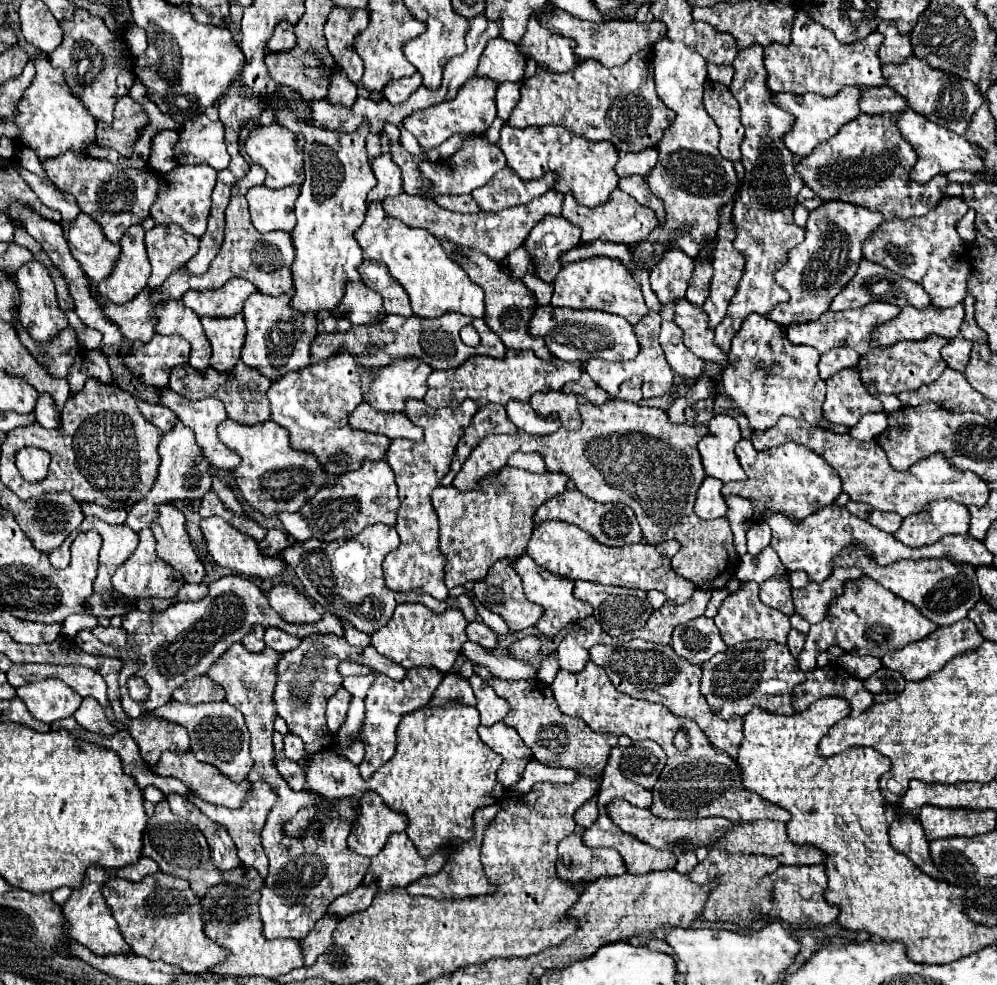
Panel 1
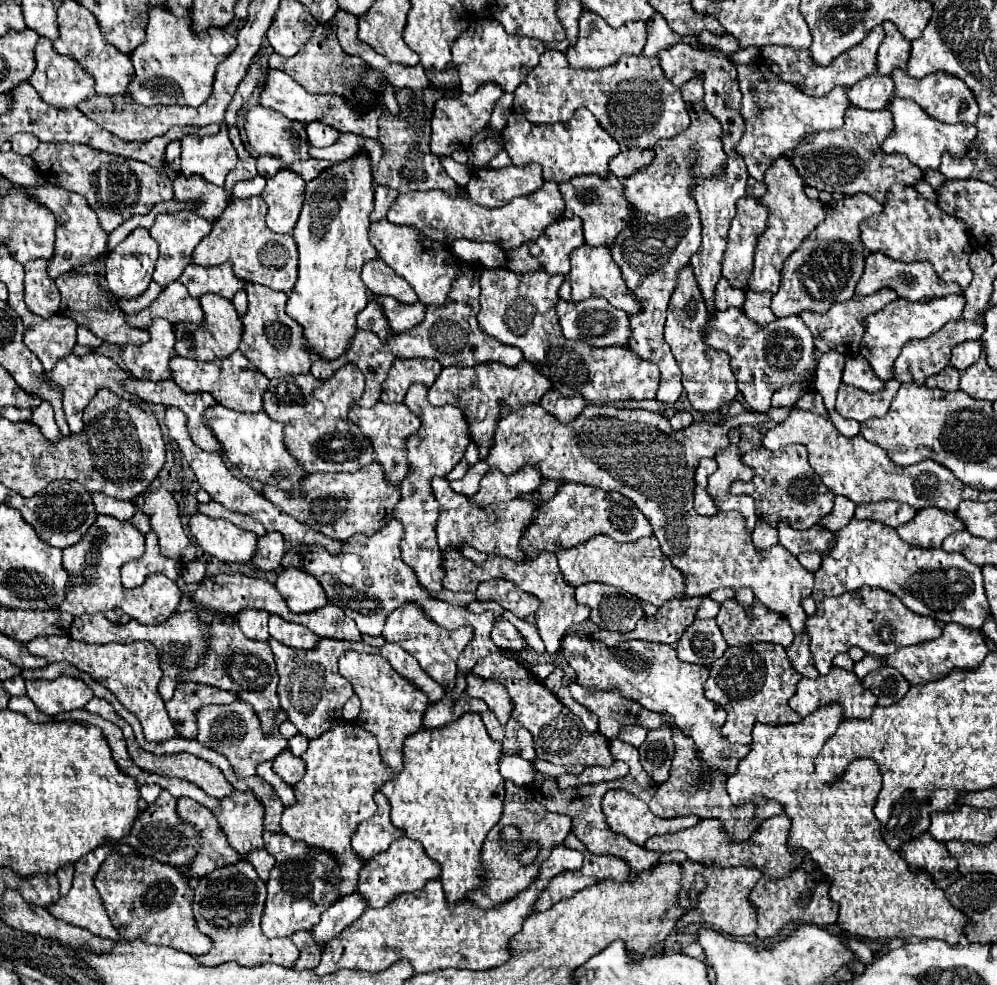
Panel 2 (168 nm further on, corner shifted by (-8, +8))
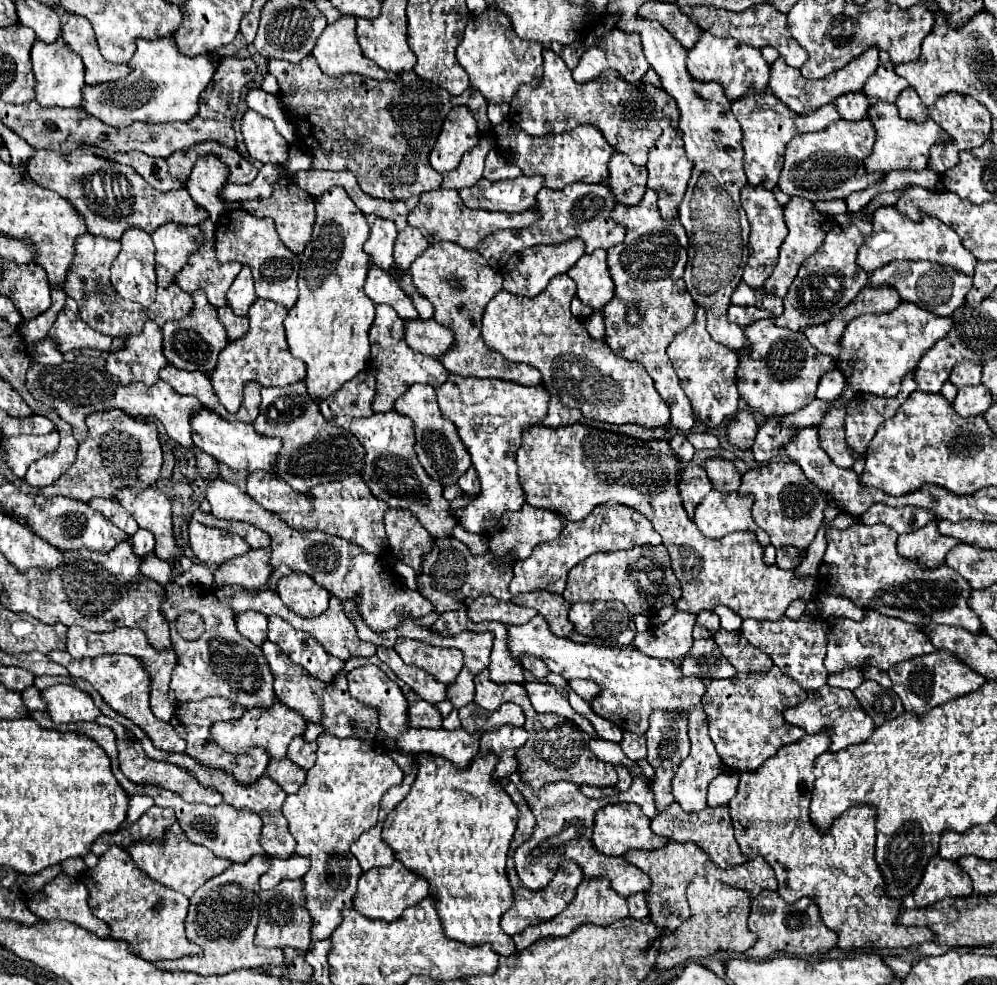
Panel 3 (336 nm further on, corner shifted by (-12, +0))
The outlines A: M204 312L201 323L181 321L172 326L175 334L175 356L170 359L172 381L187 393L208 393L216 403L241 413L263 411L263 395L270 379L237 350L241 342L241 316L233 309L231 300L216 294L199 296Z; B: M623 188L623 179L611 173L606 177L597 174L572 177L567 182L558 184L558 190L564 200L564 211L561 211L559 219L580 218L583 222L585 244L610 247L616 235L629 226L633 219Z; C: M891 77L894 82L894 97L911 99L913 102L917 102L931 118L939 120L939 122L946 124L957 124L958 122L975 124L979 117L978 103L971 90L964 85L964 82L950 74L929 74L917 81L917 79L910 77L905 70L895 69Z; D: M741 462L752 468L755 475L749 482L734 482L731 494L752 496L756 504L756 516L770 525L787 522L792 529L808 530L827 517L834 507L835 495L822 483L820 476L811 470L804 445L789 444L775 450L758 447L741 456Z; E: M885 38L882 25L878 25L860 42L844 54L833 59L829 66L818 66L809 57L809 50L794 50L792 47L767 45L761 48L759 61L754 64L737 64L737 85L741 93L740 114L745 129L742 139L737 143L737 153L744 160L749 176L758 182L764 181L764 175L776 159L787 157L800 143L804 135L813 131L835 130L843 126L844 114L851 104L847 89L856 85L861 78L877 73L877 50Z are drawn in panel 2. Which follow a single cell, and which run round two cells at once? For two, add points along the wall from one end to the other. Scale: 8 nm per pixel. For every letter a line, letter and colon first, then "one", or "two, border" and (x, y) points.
A: two, border (237, 350), (224, 357), (216, 357), (207, 361), (175, 355)
B: one
C: one
D: one
E: two, border (759, 60), (781, 80), (812, 96), (821, 96), (836, 85), (842, 85), (847, 88)

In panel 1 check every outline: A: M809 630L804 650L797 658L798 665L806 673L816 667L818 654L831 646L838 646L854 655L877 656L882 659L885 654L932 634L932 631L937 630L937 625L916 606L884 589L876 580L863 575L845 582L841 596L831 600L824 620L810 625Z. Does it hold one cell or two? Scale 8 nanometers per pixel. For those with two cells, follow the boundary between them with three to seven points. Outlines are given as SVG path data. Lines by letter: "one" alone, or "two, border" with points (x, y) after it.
A: one

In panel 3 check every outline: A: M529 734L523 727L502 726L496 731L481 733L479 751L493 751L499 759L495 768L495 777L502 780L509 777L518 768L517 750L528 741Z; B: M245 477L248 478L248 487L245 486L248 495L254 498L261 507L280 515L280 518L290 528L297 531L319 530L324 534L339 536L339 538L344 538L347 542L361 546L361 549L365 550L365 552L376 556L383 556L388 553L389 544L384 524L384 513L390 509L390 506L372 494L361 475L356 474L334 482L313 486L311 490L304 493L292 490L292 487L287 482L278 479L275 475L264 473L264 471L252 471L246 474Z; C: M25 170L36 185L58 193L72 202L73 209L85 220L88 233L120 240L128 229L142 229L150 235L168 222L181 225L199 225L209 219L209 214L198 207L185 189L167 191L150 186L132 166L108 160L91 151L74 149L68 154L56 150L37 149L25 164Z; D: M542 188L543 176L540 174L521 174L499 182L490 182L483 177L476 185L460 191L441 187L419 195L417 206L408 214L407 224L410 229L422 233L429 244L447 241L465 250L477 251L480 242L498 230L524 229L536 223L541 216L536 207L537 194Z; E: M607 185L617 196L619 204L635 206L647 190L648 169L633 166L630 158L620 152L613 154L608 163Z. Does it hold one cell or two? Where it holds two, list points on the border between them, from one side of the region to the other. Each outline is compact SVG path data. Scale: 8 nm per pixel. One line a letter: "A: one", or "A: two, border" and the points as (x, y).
A: one
B: one
C: one
D: two, border (459, 191), (460, 199), (472, 208), (518, 212), (535, 207)
E: one

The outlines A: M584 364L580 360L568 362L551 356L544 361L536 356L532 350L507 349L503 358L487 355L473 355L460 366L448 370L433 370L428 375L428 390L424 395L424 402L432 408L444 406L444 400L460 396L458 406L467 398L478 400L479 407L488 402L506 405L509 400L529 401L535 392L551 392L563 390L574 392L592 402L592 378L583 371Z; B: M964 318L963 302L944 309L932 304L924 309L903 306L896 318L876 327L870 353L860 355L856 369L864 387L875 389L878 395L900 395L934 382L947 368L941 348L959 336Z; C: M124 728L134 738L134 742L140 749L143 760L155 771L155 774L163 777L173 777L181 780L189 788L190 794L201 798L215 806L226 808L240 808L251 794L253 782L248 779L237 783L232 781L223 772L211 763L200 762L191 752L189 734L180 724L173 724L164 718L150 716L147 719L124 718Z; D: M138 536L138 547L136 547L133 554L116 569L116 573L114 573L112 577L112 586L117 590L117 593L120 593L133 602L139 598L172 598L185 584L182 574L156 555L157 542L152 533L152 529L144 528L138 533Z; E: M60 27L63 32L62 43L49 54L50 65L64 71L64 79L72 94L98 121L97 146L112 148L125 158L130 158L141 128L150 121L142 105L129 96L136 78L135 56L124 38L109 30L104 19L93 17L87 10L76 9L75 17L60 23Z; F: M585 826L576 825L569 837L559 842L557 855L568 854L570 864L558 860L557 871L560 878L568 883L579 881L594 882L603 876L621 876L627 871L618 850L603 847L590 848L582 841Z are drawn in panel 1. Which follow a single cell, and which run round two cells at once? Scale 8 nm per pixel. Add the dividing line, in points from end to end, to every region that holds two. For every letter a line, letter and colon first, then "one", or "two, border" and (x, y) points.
A: two, border (583, 371), (577, 380), (567, 382), (562, 387), (563, 389)
B: two, border (948, 341), (944, 337), (931, 334), (921, 340), (899, 340), (890, 345), (872, 347)
C: two, border (190, 751), (179, 754), (167, 750), (159, 757), (158, 761), (150, 766)
D: one
E: two, border (128, 95), (123, 95), (114, 104), (110, 122), (107, 124), (98, 123)
F: one

